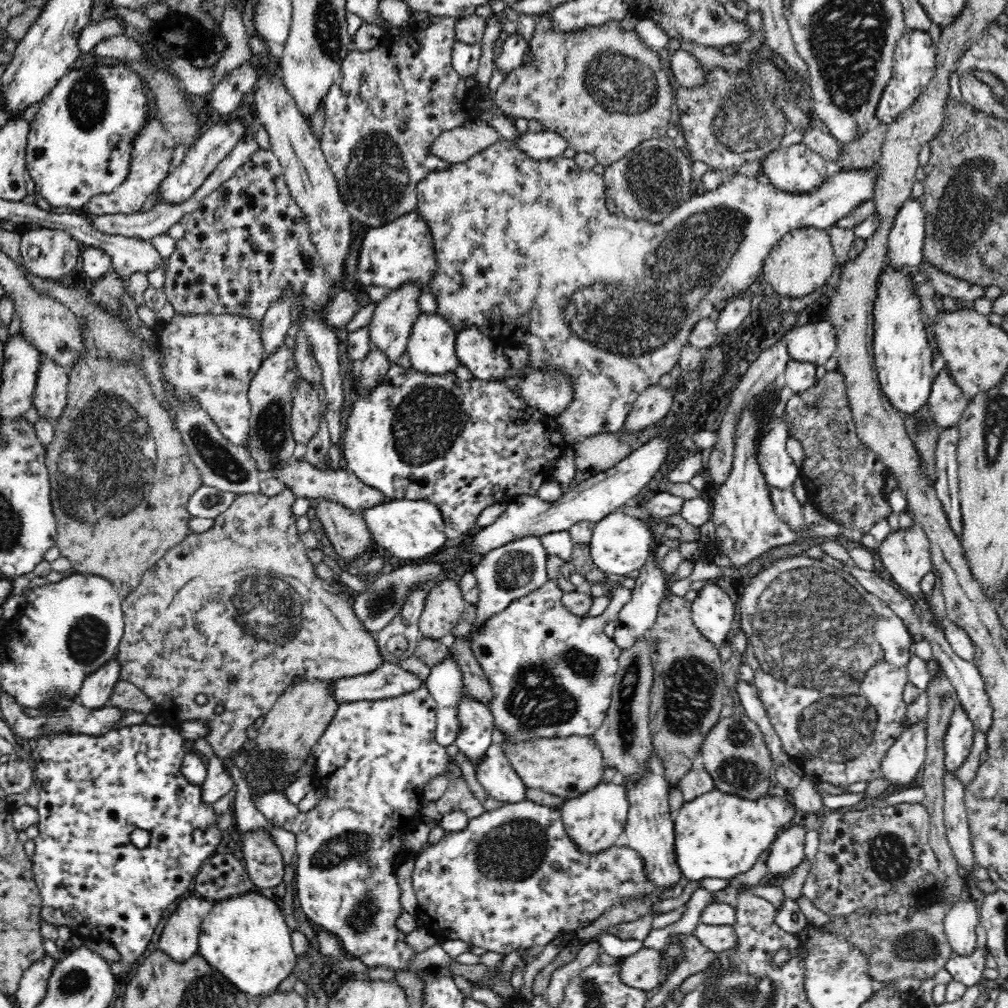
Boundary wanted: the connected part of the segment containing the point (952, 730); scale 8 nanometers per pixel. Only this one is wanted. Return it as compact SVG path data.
M961 703L956 704L950 716L950 723L944 738L945 768L950 772L955 772L956 768L970 754L974 731L974 723L970 721L970 716Z

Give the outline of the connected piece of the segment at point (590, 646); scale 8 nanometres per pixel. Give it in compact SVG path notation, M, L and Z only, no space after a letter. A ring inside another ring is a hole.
M558 577L548 578L538 590L514 600L503 612L492 616L473 636L471 650L493 686L494 698L489 708L495 726L514 742L534 738L592 737L610 708L621 649L606 636L603 626L618 617L622 608L632 600L632 591L622 583L610 581L610 604L596 620L571 614L562 603L564 596Z

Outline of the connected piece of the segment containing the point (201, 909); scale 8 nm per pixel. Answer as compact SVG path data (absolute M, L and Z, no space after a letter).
M192 893L173 907L160 935L158 946L174 960L182 962L198 953L201 922L214 903Z

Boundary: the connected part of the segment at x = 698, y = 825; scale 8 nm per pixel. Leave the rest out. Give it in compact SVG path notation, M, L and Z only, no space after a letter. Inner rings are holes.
M714 789L685 802L673 814L677 864L688 880L732 878L748 872L790 822L798 808L779 789L760 798L742 798Z

